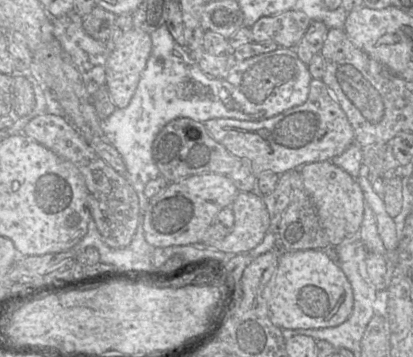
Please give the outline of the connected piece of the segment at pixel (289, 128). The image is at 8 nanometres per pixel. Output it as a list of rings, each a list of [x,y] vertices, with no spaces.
[[[312,79],[306,102],[259,121],[213,118],[204,122],[209,134],[230,153],[249,161],[256,176],[262,172],[282,175],[313,162],[330,161],[353,142],[354,130],[345,112],[321,79]]]

